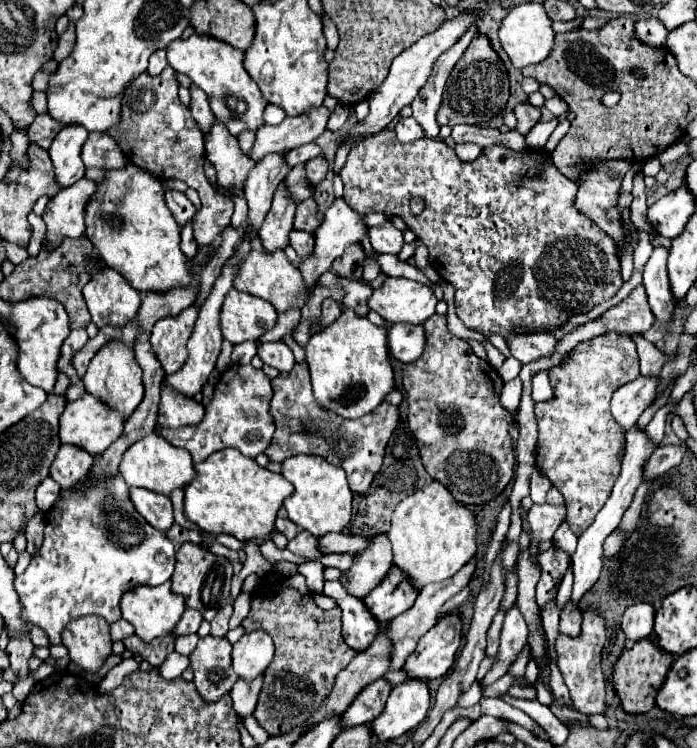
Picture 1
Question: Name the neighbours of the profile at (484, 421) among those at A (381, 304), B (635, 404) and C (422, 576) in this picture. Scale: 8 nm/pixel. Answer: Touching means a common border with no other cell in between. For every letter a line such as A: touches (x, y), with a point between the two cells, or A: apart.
A: touches (428, 318)
B: apart
C: touches (450, 494)

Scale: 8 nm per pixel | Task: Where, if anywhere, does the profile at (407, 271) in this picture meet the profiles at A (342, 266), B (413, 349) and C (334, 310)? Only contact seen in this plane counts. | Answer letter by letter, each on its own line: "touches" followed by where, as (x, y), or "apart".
A: touches (363, 249)
B: apart
C: apart

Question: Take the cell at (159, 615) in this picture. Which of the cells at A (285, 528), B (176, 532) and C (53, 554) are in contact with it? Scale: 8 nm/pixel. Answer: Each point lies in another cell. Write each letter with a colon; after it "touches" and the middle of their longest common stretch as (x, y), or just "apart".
A: apart
B: apart
C: touches (135, 587)

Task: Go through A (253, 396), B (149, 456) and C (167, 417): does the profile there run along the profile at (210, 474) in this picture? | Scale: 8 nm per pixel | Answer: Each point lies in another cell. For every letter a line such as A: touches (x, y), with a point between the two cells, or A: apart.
A: touches (223, 449)
B: touches (193, 477)
C: apart

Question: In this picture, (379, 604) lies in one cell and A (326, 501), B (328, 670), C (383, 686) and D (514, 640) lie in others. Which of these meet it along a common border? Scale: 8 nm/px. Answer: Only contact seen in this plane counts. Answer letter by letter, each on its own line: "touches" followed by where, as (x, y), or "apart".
A: apart
B: apart
C: apart
D: apart

